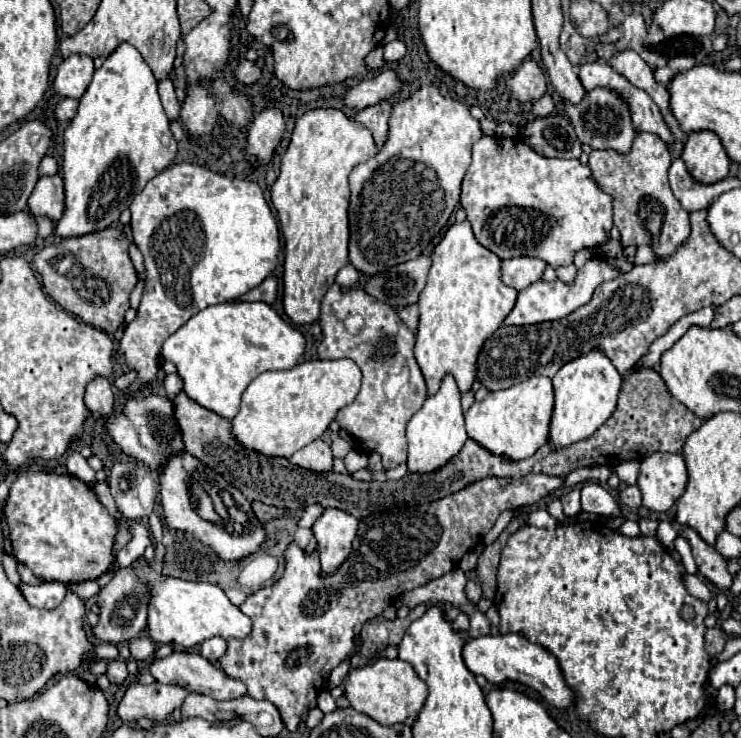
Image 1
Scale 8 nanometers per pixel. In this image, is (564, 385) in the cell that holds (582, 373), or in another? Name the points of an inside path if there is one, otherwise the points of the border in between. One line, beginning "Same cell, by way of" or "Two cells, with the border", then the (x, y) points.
Same cell, by way of (574, 383)

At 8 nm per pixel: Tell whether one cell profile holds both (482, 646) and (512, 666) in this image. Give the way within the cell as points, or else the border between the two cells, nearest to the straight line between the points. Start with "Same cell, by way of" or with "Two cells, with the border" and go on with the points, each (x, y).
Same cell, by way of (501, 645)

